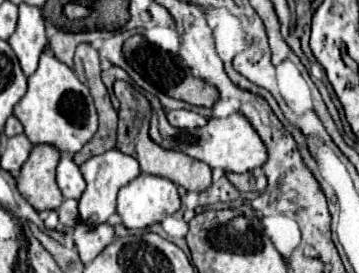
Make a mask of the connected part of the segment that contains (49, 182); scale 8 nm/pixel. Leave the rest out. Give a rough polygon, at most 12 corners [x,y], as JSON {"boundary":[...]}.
{"boundary":[[36,145],[16,185],[36,211],[58,209],[60,153]]}

